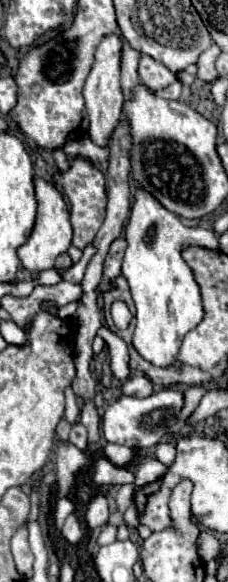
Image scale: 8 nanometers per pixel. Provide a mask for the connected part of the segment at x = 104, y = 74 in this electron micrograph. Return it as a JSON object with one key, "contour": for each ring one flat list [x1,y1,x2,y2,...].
{"contour":[[117,33,105,35,103,41,99,43,97,51,95,51,95,63,91,67,91,73,85,81,83,87,83,97,85,97,85,105,89,111,89,137,97,143,97,145,107,145,113,129,119,123,121,117,121,107,123,107,123,93,121,93,121,37]]}

